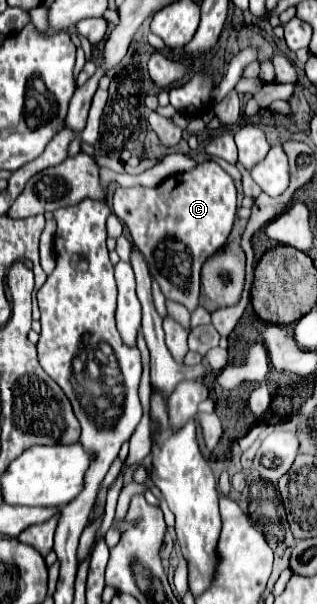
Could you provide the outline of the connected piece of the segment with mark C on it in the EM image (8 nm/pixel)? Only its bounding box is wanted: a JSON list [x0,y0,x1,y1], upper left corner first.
[114,161,236,311]

